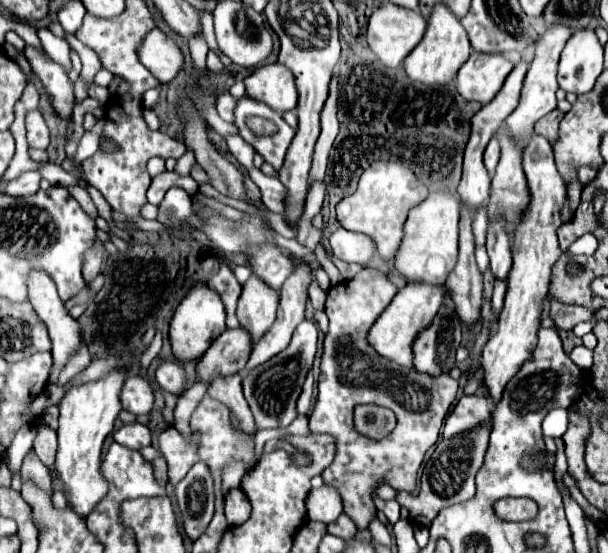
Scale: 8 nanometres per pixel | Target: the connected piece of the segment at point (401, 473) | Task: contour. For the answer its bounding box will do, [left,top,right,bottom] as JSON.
[309,267,457,529]

